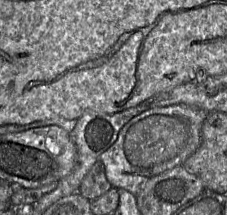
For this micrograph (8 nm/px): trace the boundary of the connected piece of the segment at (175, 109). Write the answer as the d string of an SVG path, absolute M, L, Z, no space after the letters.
M174 104L149 108L133 117L122 127L117 140L98 159L104 164L105 175L112 187L122 188L137 195L149 178L183 165L202 142L202 125L208 114L204 110L185 104Z

